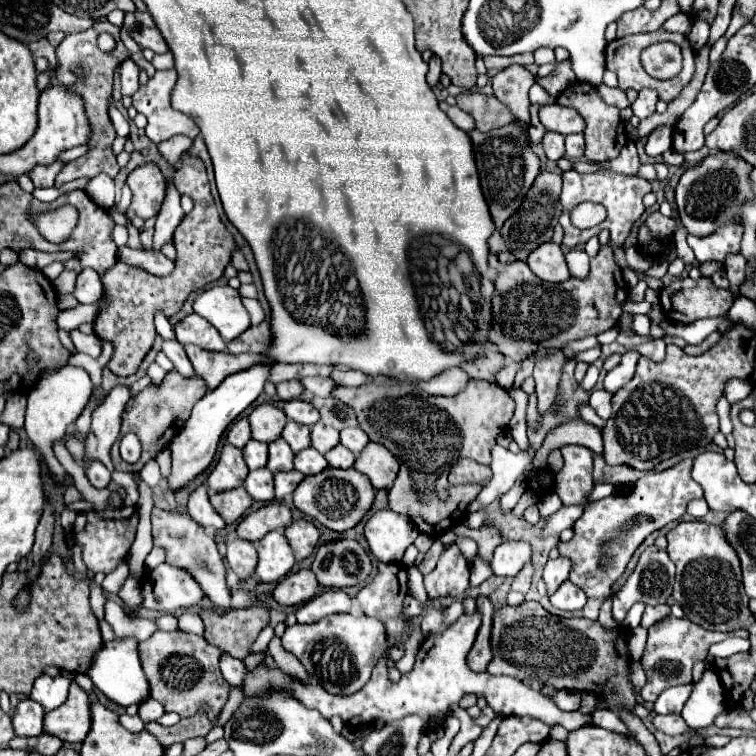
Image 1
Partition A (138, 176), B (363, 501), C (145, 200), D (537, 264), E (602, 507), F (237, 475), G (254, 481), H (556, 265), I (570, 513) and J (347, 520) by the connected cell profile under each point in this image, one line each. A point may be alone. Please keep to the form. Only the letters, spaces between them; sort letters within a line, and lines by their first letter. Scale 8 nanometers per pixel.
A C
B J
D H
E
F
G
I

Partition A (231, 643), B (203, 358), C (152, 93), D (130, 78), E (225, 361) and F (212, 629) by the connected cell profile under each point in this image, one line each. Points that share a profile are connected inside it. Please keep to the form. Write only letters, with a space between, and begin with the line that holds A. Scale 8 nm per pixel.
A F
B E
C
D

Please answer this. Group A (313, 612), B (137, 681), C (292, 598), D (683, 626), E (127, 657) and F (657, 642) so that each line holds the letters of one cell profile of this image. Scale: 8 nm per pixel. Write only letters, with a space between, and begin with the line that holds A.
A
B E
C
D F

